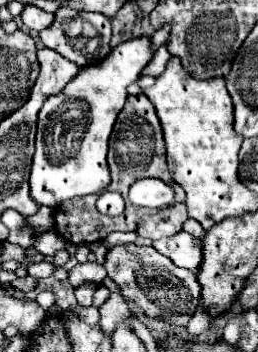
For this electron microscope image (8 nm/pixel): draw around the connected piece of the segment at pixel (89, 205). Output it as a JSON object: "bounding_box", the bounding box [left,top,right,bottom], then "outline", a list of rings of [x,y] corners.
{"bounding_box":[55,195,151,243],"outline":[[[89,195],[89,197],[75,199],[75,201],[67,201],[65,205],[55,209],[55,227],[63,239],[67,239],[69,243],[103,241],[111,231],[135,231],[139,217],[145,213],[151,213],[149,209],[139,209],[139,207],[129,205],[129,201],[127,201],[127,209],[125,209],[123,217],[103,217],[95,207],[95,199],[97,199],[97,195]]]}

